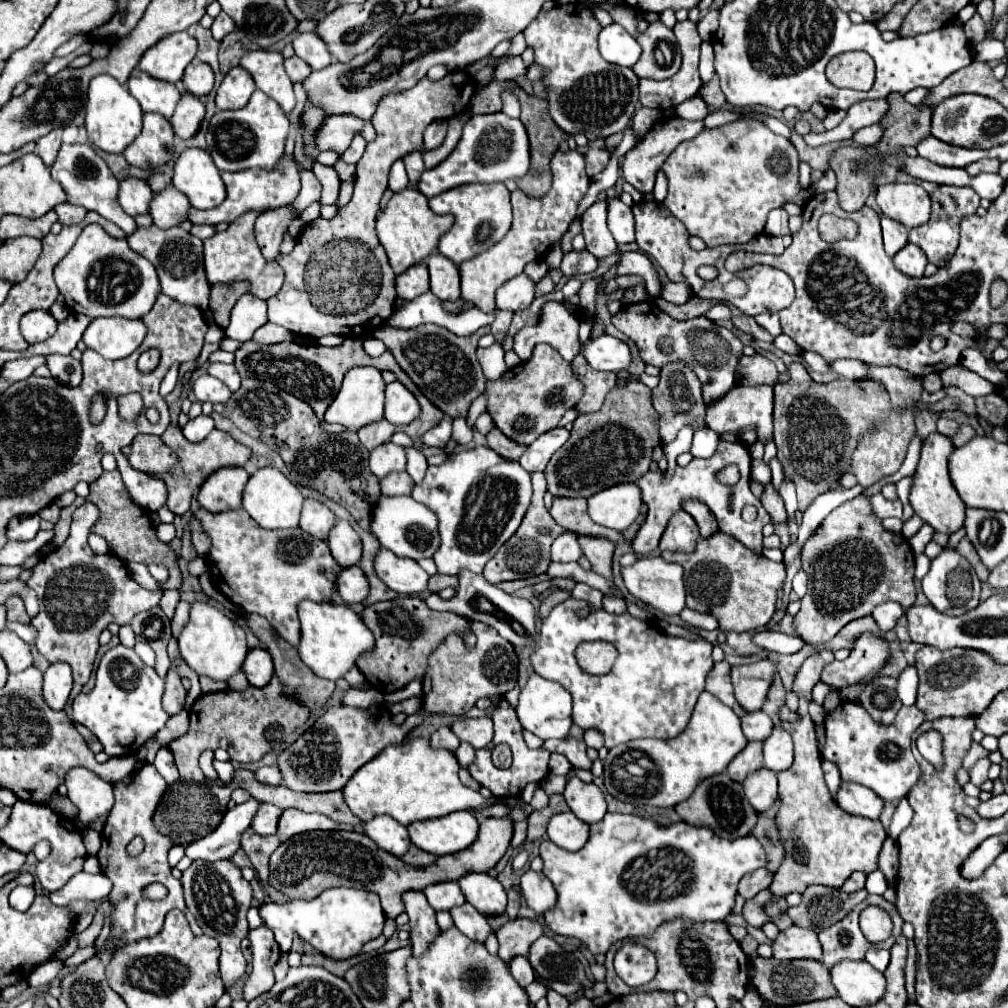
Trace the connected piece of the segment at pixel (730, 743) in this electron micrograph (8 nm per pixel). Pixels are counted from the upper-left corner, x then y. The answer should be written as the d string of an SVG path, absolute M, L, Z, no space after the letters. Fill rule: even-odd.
M702 692L686 730L678 738L638 740L638 744L636 740L630 740L612 748L604 760L604 786L610 796L622 802L670 808L684 802L694 792L698 782L722 772L746 744L748 740L740 730L740 718L734 710L718 702L718 698L710 692Z

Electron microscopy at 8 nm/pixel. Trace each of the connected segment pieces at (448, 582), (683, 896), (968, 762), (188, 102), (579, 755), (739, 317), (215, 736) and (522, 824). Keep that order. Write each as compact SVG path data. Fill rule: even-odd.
M436 574L436 576L432 576L430 580L428 580L428 592L434 592L434 594L438 594L440 590L444 590L444 588L454 588L454 592L457 592L458 588L458 578L456 576Z
M606 814L600 822L592 824L590 826L590 838L586 842L584 848L580 848L578 852L568 852L560 846L556 846L554 842L550 840L544 840L540 844L540 857L543 860L542 871L553 883L556 894L558 894L558 900L556 900L556 906L552 910L548 910L544 914L544 920L546 920L546 926L554 932L554 934L560 934L560 936L570 936L570 938L576 938L580 942L584 942L588 946L588 950L592 954L604 954L614 942L618 940L624 940L624 938L632 938L632 936L650 936L662 922L670 920L670 918L676 918L676 916L686 916L694 922L704 922L704 920L724 920L732 908L734 908L734 896L736 896L736 888L738 888L738 882L744 874L748 872L754 872L762 866L766 866L766 856L764 856L764 850L760 846L760 842L754 838L754 836L746 836L746 838L736 838L736 840L722 840L718 836L714 836L708 828L696 828L696 826L690 826L686 822L678 822L678 824L670 824L666 828L654 824L652 820L644 820L640 816L634 816L634 814Z
M974 742L974 744L970 746L970 750L966 752L966 756L964 756L964 760L962 760L962 766L964 766L966 770L970 770L970 768L972 768L972 764L974 764L976 760L986 758L986 756L988 756L988 752L986 752L978 742Z
M188 90L182 92L182 98L174 110L174 116L170 118L170 124L174 128L174 134L178 138L192 138L204 118L204 104L194 98Z
M578 738L546 740L546 742L544 742L544 748L548 748L550 752L564 754L574 768L590 770L590 766L592 766L592 762L590 762L588 756L586 756L586 744L584 744L584 740L578 740Z
M730 306L730 312L732 312L730 320L732 320L732 324L734 324L738 330L742 330L742 332L746 332L746 334L752 334L756 340L762 340L762 342L772 342L772 340L774 340L774 338L770 338L770 334L768 334L766 330L762 330L762 328L756 324L756 320L754 320L752 316L742 314L742 312L736 310L734 306Z
M272 676L272 680L262 688L248 686L246 690L224 690L202 694L192 704L188 732L172 740L168 748L174 754L180 780L204 782L198 758L206 748L210 750L224 748L236 762L256 762L266 752L280 750L284 746L284 740L288 740L290 734L308 720L308 716L310 710L306 710L302 702L286 698L286 694L282 694L282 682L278 682L278 676Z
M520 820L514 824L514 838L512 838L512 848L518 848L526 840L526 830L528 830L528 820Z

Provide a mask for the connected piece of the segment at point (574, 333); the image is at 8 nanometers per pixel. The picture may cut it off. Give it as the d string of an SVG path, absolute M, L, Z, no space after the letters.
M546 302L540 322L536 326L522 328L516 334L514 352L520 356L522 362L526 362L532 356L536 344L550 344L564 360L572 362L572 358L580 352L578 326L578 312L568 310L562 302Z

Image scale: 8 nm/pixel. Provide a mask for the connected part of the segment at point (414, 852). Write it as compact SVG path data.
M410 846L410 850L402 856L402 860L408 864L414 864L414 866L430 866L436 860L436 856L430 852L424 852L416 846Z

